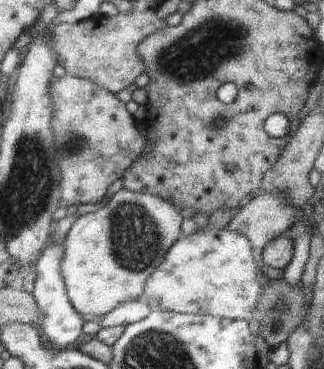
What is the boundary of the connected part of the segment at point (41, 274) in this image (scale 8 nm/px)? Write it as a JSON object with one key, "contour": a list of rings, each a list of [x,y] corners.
{"contour":[[[52,242],[44,249],[36,262],[36,279],[34,289],[31,292],[36,305],[38,305],[38,313],[42,317],[40,326],[42,326],[42,331],[48,337],[48,346],[53,349],[66,349],[72,343],[76,343],[78,337],[83,333],[82,325],[85,322],[85,319],[72,307],[72,303],[66,295],[64,280],[62,279],[62,273],[60,273],[62,255],[64,255],[64,242]]]}

